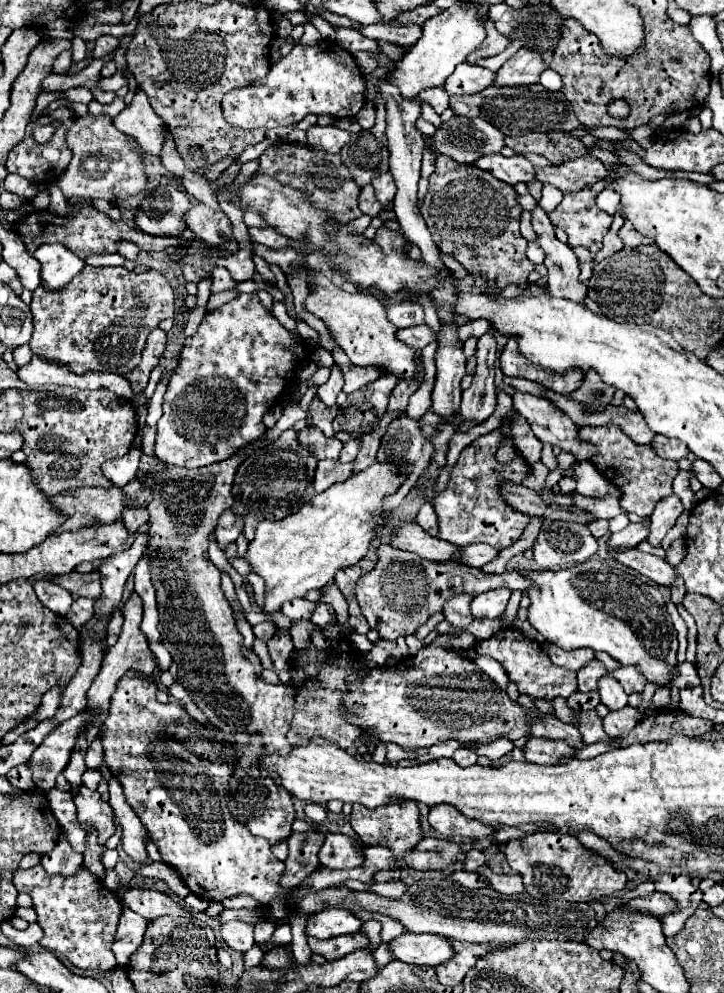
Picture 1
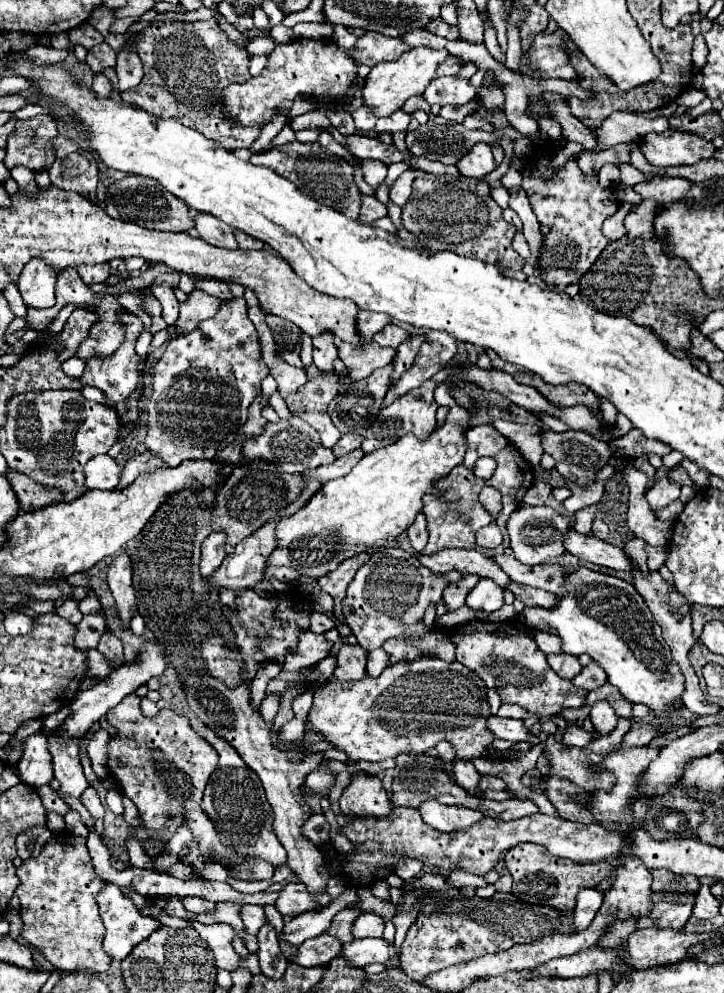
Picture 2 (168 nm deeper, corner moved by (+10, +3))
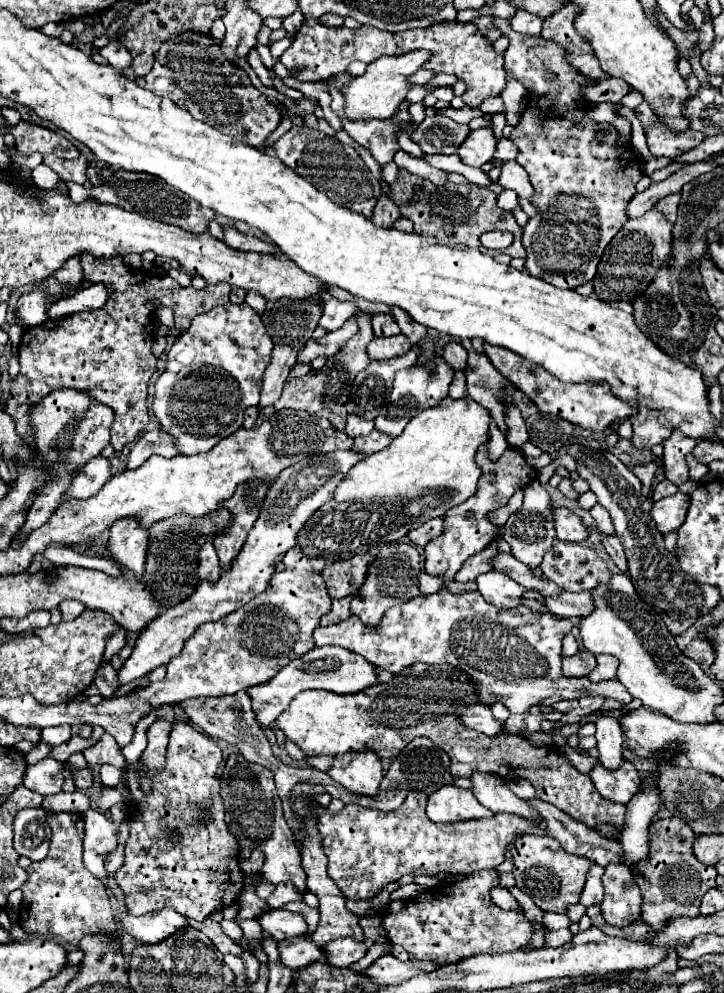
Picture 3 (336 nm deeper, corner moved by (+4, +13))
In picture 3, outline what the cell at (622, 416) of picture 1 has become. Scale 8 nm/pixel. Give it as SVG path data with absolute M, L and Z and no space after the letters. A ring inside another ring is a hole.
M448 342L442 348L442 358L454 368L454 370L464 370L466 368L466 350L460 342Z

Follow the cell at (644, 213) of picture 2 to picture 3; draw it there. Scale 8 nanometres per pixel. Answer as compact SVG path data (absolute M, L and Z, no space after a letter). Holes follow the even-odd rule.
M672 194L672 196L666 196L664 200L656 202L656 210L660 210L668 222L674 222L678 204L680 204L680 194Z

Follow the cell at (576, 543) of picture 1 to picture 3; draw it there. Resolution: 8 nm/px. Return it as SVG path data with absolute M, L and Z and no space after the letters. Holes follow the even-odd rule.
M532 480L524 488L524 504L522 504L522 508L516 514L512 514L508 518L508 522L504 524L502 538L510 544L512 556L516 560L526 564L528 568L538 568L542 558L544 558L544 554L548 552L548 548L552 548L554 536L556 536L556 532L554 532L554 524L552 524L550 494L542 488L542 484L538 480Z

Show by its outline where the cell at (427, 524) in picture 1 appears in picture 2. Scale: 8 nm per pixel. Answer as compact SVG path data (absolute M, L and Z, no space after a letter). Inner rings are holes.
M420 512L414 520L414 524L408 528L408 536L410 536L410 542L412 542L412 548L416 552L422 552L426 542L428 542L428 530L426 530L426 518L424 514Z

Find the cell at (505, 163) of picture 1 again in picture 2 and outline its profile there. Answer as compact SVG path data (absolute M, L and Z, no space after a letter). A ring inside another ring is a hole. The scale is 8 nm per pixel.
M478 144L474 146L458 164L460 174L464 176L474 176L474 178L484 178L486 174L490 174L496 164L494 164L494 156L488 144Z

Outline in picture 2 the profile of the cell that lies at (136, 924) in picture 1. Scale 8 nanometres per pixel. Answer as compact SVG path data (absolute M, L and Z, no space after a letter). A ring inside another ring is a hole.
M106 884L102 894L98 894L98 906L102 910L102 918L104 918L104 926L106 926L104 950L112 960L118 960L118 962L124 960L138 942L146 940L152 934L152 930L156 930L160 926L158 920L142 916L140 908L128 896L124 896L118 886L112 886L112 884Z

